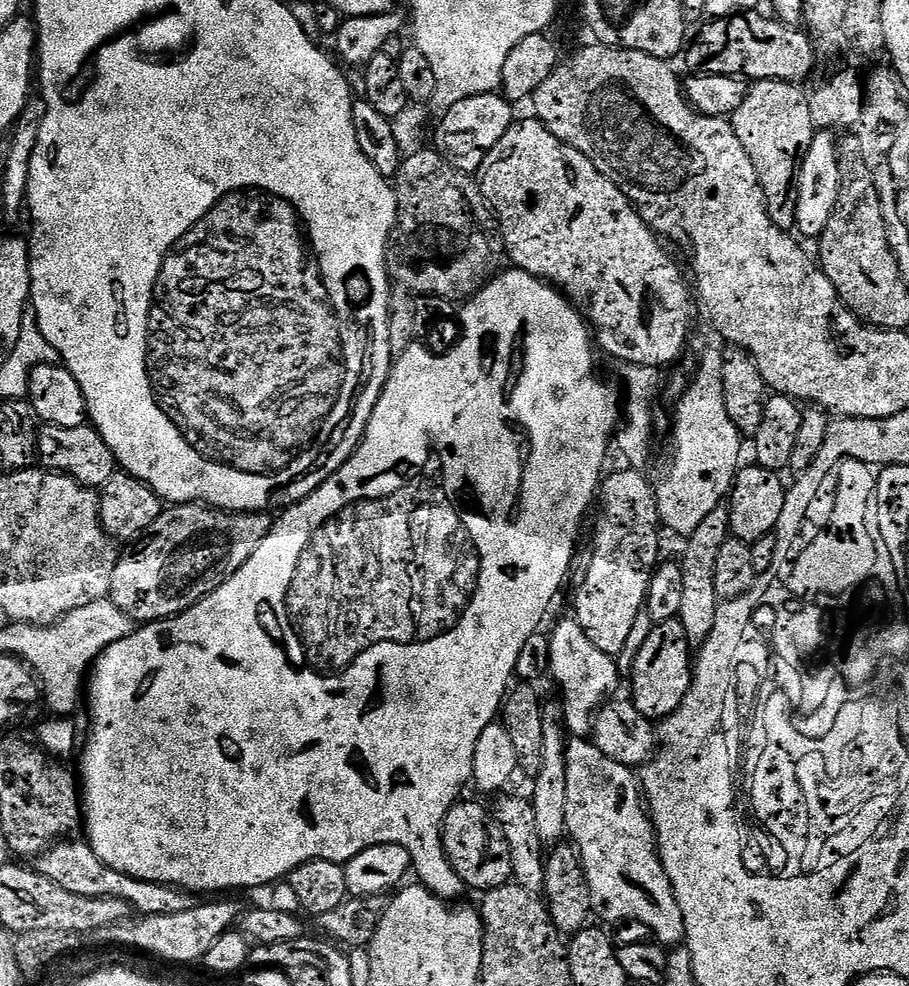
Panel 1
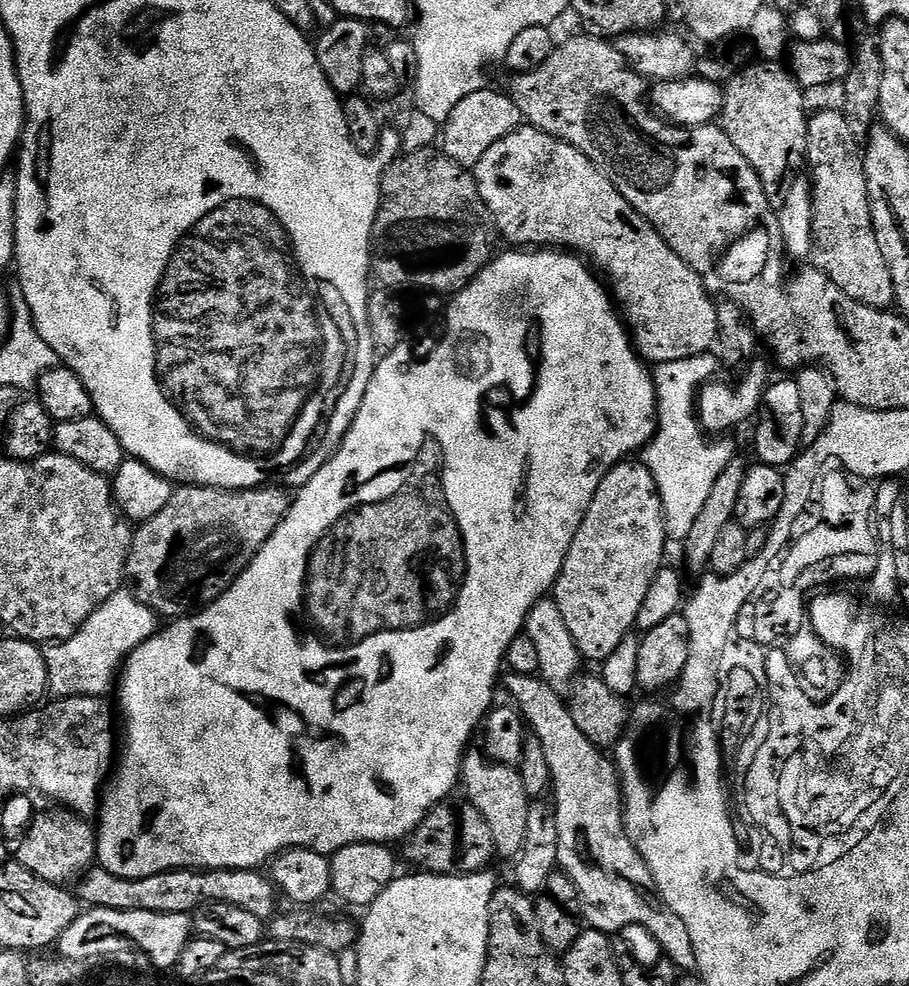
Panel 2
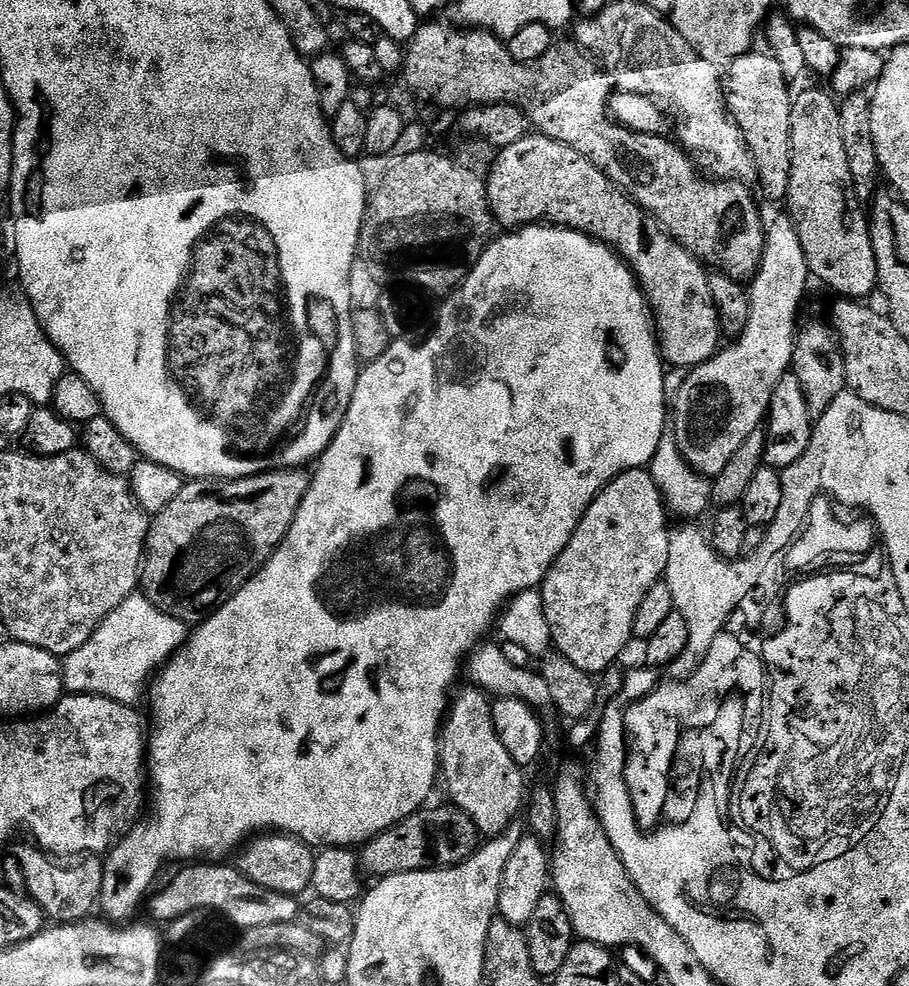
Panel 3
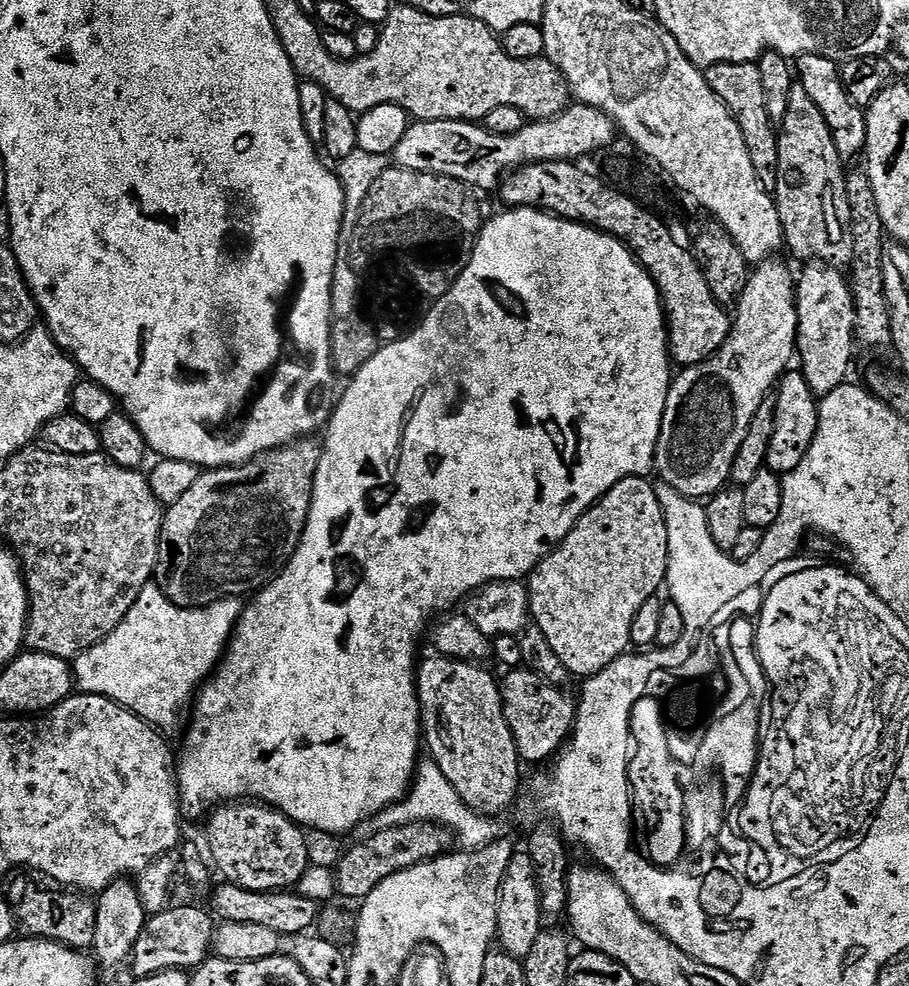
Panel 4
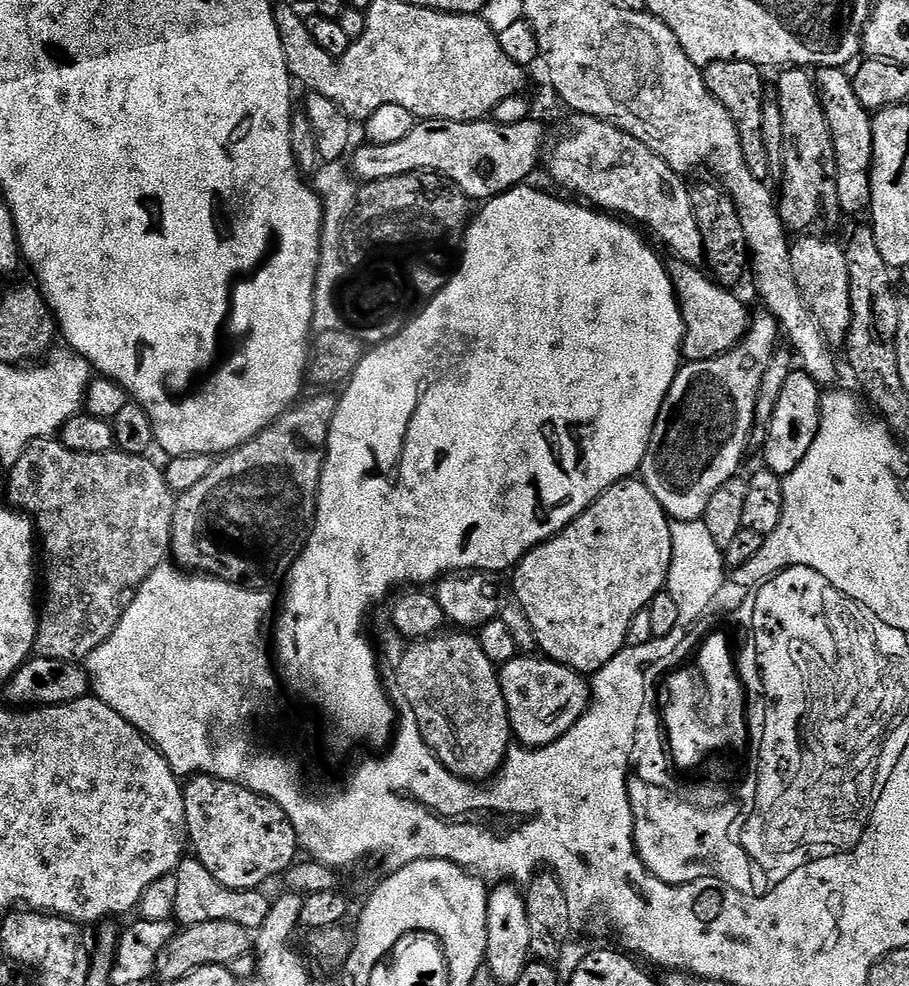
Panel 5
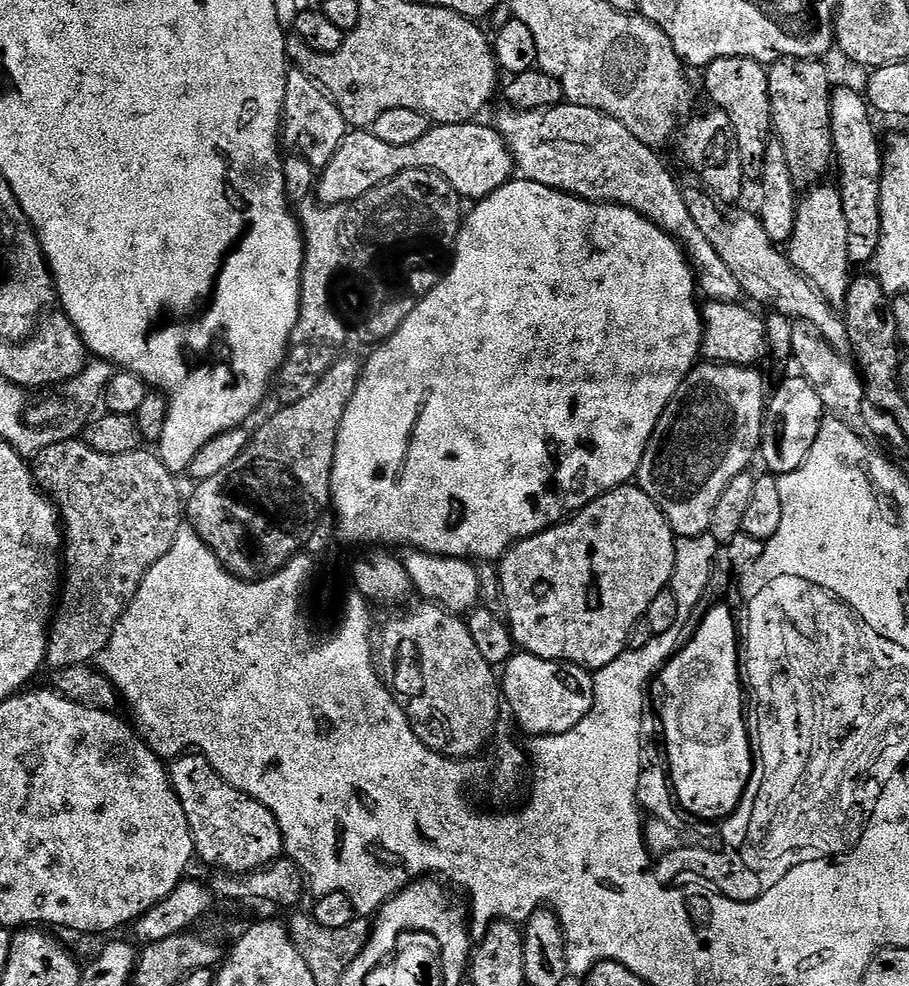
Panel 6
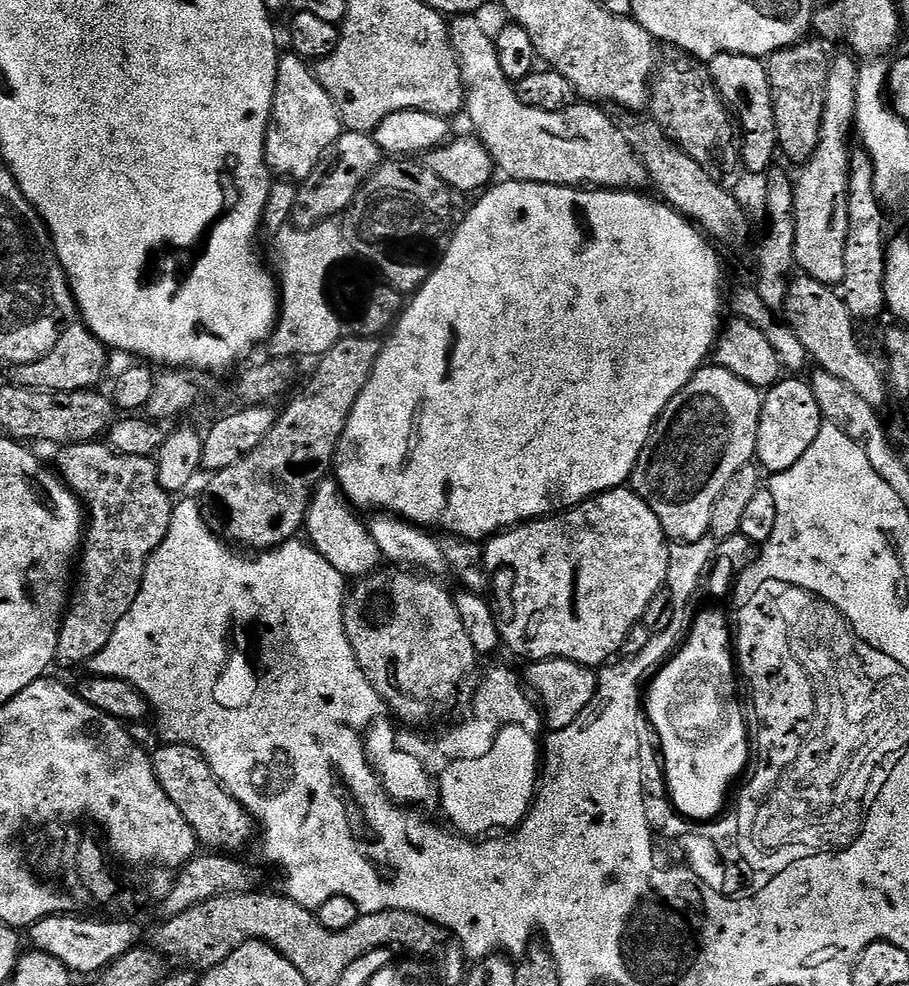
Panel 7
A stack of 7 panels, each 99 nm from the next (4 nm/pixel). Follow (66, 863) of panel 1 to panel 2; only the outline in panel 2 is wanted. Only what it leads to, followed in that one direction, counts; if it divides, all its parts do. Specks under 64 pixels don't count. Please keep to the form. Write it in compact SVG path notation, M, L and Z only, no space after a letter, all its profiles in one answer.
M93 867L79 881L78 896L88 908L110 910L150 910L150 914L192 914L205 904L229 903L241 910L248 910L260 921L271 921L277 915L278 889L260 870L216 870L205 872L179 868L173 872L154 874L141 880L123 880L106 869Z

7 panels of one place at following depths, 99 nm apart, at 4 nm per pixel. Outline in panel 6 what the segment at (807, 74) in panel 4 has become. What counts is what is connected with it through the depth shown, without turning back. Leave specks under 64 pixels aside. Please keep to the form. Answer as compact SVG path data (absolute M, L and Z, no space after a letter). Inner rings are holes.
M837 87L832 93L832 150L834 164L840 167L838 187L842 198L842 210L846 214L846 246L848 259L853 265L871 265L879 248L882 232L882 214L879 212L880 179L884 170L882 140L876 137L872 125L870 105L863 95L852 88ZM869 116L869 117L868 117Z

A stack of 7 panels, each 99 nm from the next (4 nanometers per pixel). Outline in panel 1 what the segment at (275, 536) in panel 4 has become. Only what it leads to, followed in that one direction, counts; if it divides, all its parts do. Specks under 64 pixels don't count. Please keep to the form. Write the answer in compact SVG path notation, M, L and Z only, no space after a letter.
M199 502L165 507L160 517L150 522L143 534L125 547L128 548L125 552L123 549L117 555L107 599L112 600L114 606L118 606L118 610L122 610L122 614L129 616L133 622L151 622L177 616L218 590L222 582L226 582L244 565L246 558L258 550L258 542L262 542L272 528L274 520L270 517L263 512L226 512Z

